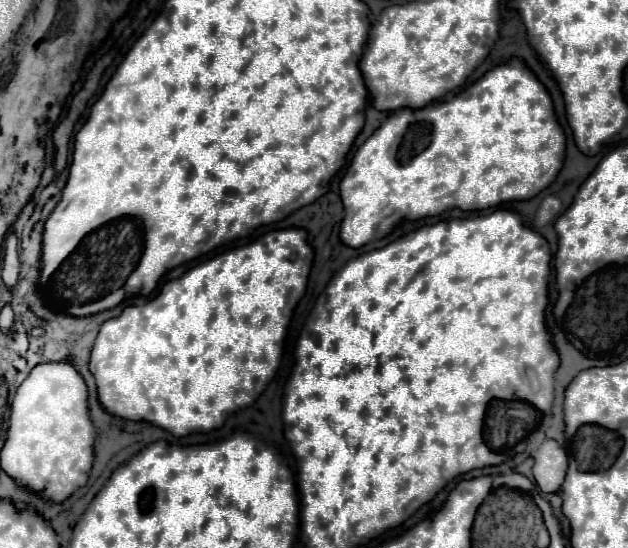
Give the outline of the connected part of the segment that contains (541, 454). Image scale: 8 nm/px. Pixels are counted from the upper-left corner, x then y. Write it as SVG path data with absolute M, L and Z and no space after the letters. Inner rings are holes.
M545 439L535 451L535 465L533 465L533 475L539 489L545 493L559 491L567 473L567 465L569 457L565 447L559 445L555 439Z

